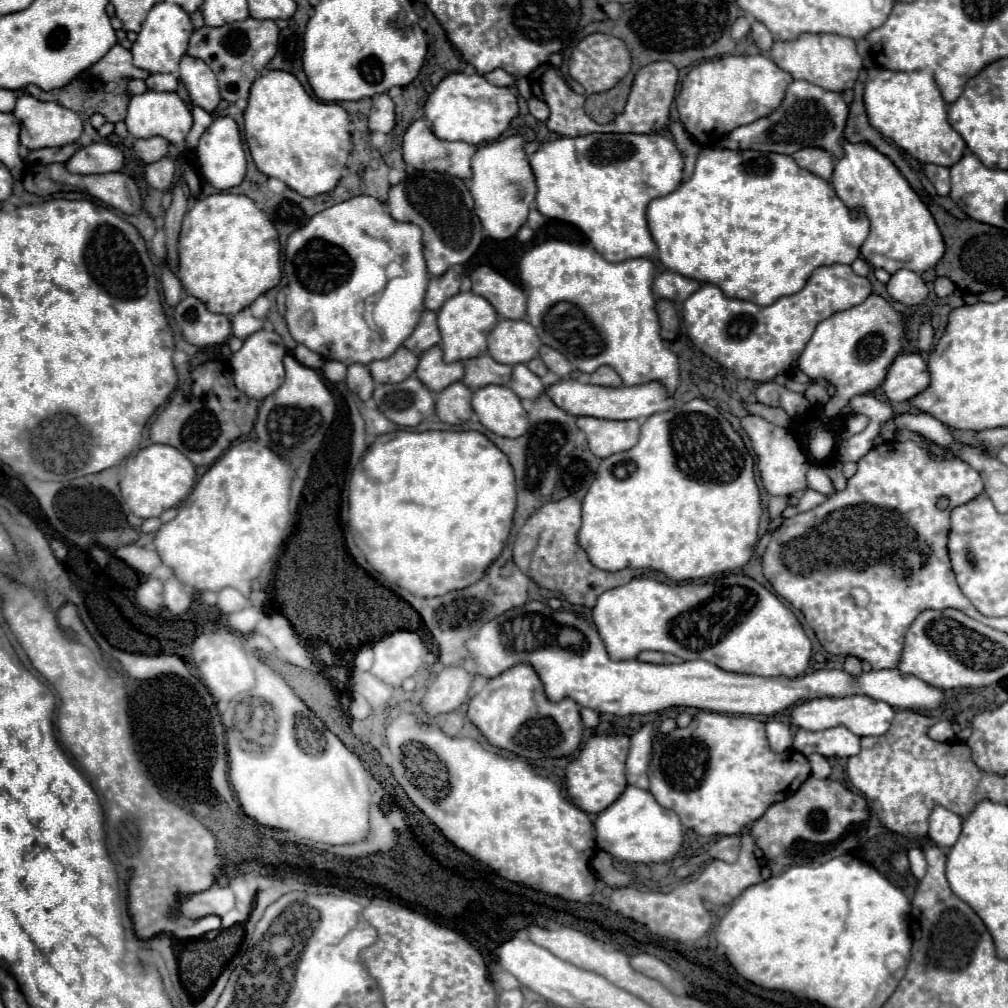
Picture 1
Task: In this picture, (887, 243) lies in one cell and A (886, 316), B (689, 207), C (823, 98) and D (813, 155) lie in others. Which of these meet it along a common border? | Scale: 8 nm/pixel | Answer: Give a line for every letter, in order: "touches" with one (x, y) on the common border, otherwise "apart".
A: apart
B: touches (853, 211)
C: touches (841, 149)
D: touches (833, 169)

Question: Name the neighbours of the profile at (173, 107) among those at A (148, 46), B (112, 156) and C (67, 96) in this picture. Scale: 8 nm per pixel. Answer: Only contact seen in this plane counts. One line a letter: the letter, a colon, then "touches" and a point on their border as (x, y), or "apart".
A: apart
B: apart
C: touches (127, 108)

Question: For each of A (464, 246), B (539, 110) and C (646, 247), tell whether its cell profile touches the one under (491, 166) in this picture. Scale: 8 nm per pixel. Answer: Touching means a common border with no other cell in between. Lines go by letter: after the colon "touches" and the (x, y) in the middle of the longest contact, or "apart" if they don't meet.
A: touches (475, 210)
B: apart
C: touches (535, 180)

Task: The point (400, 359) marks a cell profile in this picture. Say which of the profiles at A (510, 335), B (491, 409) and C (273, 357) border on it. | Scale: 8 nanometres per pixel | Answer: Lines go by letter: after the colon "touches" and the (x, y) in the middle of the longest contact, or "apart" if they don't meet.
A: apart
B: apart
C: apart

